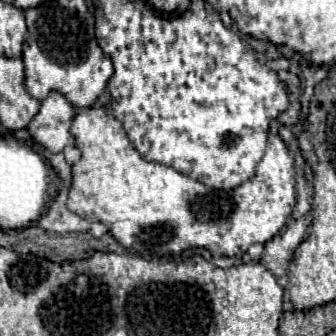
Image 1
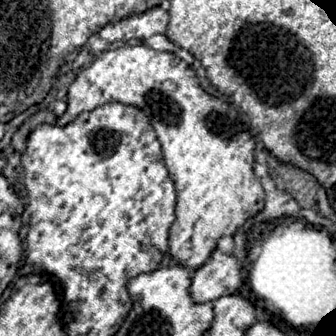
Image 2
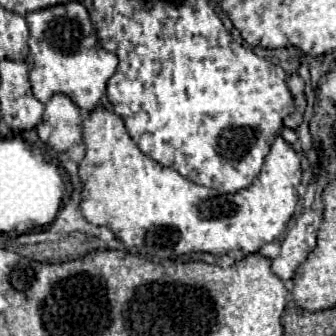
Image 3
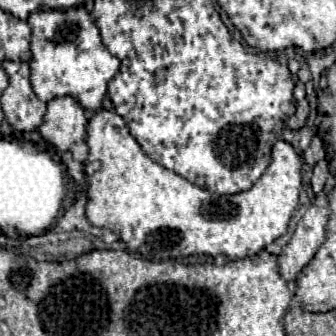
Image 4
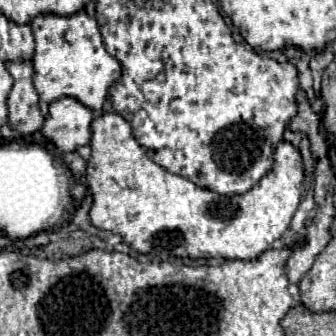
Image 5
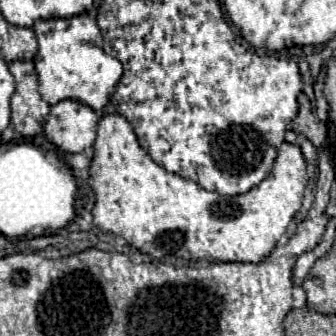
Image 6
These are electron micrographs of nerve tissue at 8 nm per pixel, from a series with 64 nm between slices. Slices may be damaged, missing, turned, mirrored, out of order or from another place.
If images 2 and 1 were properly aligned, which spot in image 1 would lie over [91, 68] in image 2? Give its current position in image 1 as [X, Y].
[293, 185]

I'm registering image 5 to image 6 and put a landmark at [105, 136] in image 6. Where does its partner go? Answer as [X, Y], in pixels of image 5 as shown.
[105, 136]

